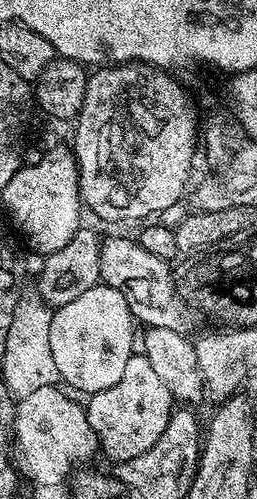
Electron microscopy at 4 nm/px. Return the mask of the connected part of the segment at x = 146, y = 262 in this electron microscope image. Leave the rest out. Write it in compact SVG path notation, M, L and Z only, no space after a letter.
M106 236L100 250L101 283L120 290L130 304L130 313L139 325L147 329L167 327L185 334L192 333L196 312L185 299L178 297L178 288L174 285L174 276L170 273L171 265L150 254L138 244L137 239L125 240L122 236Z

